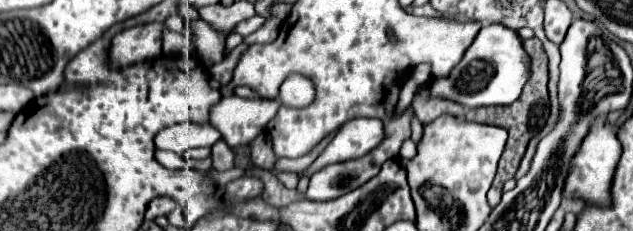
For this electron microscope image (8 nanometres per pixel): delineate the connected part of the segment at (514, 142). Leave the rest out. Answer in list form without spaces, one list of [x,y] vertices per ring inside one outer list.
[[[538,37],[534,39],[526,39],[524,41],[524,47],[528,51],[528,55],[532,57],[532,79],[528,79],[520,99],[508,107],[478,107],[478,109],[470,109],[466,113],[466,119],[476,119],[480,123],[486,123],[486,125],[496,125],[496,127],[504,127],[508,131],[508,143],[506,143],[506,149],[504,149],[504,155],[498,163],[498,173],[496,173],[496,179],[488,191],[488,203],[490,207],[496,207],[500,203],[500,197],[502,197],[502,187],[508,179],[514,179],[516,171],[518,171],[518,165],[520,165],[520,159],[524,157],[526,153],[526,147],[528,147],[528,141],[540,131],[540,127],[548,121],[550,117],[550,97],[548,97],[548,55],[542,47],[542,41]]]

